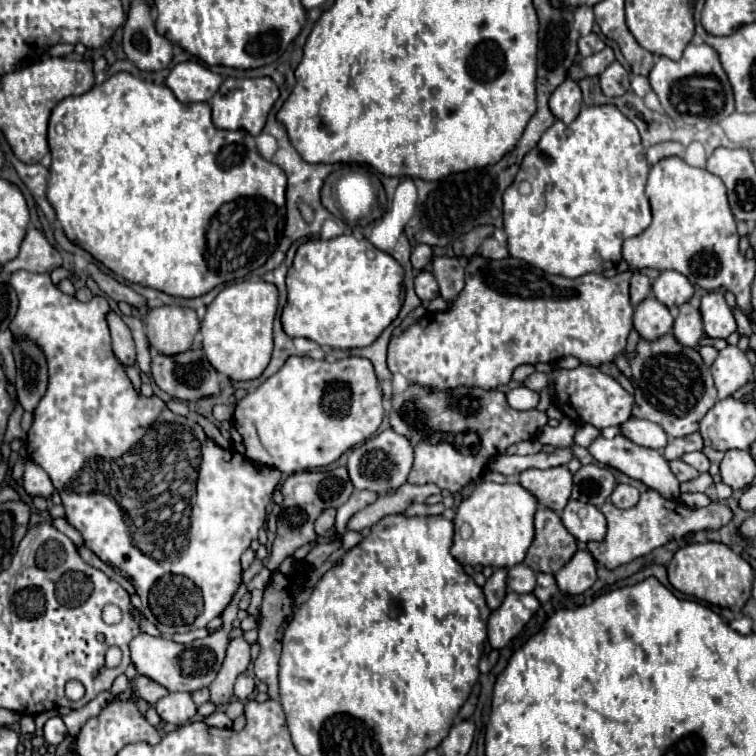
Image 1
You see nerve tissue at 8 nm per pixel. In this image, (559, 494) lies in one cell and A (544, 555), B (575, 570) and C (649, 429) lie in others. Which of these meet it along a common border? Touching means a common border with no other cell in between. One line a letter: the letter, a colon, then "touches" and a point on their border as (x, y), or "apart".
A: touches (549, 508)
B: apart
C: apart

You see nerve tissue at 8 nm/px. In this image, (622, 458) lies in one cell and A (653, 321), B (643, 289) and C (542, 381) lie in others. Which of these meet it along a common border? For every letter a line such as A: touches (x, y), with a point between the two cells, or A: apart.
A: apart
B: apart
C: apart

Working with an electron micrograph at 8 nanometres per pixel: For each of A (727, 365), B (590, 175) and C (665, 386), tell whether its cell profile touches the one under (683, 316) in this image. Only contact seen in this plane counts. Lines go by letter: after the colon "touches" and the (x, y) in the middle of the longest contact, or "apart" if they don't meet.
A: apart
B: apart
C: touches (679, 342)

